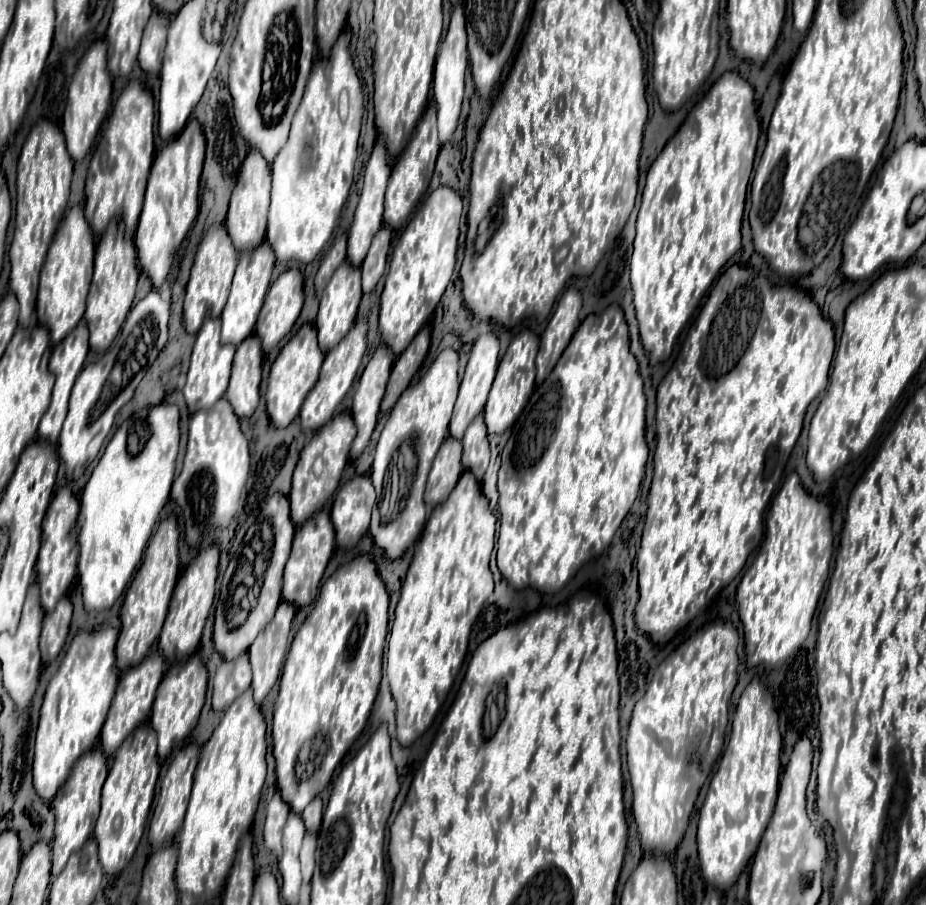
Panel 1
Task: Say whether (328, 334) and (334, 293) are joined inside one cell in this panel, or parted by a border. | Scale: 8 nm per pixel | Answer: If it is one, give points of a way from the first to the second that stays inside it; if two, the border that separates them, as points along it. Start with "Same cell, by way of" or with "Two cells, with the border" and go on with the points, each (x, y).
Same cell, by way of (332, 317)

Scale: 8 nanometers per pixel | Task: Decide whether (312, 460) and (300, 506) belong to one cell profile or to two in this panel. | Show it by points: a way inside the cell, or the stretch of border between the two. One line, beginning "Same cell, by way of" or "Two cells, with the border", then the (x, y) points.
Same cell, by way of (298, 488), (299, 506)

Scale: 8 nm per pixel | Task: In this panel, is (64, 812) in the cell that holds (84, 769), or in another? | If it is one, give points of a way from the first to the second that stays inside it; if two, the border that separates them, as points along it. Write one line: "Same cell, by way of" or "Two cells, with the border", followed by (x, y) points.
Same cell, by way of (78, 785)

